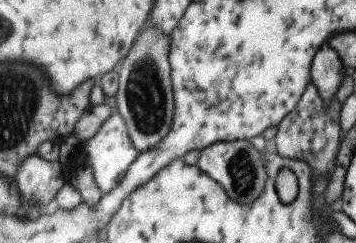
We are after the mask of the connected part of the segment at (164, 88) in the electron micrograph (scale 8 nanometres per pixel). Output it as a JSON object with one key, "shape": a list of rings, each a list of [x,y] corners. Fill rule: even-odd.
{"shape":[[[153,24],[144,27],[139,31],[139,35],[136,35],[129,52],[116,68],[116,112],[125,121],[127,136],[138,152],[153,150],[171,129],[173,96],[168,62],[169,43],[169,33],[155,28]]]}

